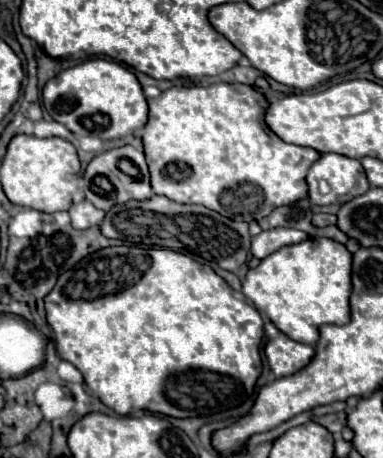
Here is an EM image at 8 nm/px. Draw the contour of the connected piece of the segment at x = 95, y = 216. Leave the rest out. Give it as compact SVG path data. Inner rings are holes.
M77 200L73 206L71 206L71 210L69 210L69 214L71 214L71 224L73 224L73 228L75 230L87 230L87 228L91 228L91 226L97 226L97 224L101 224L101 220L103 220L103 216L105 216L105 212L103 210L99 210L99 208L95 208L89 200Z

